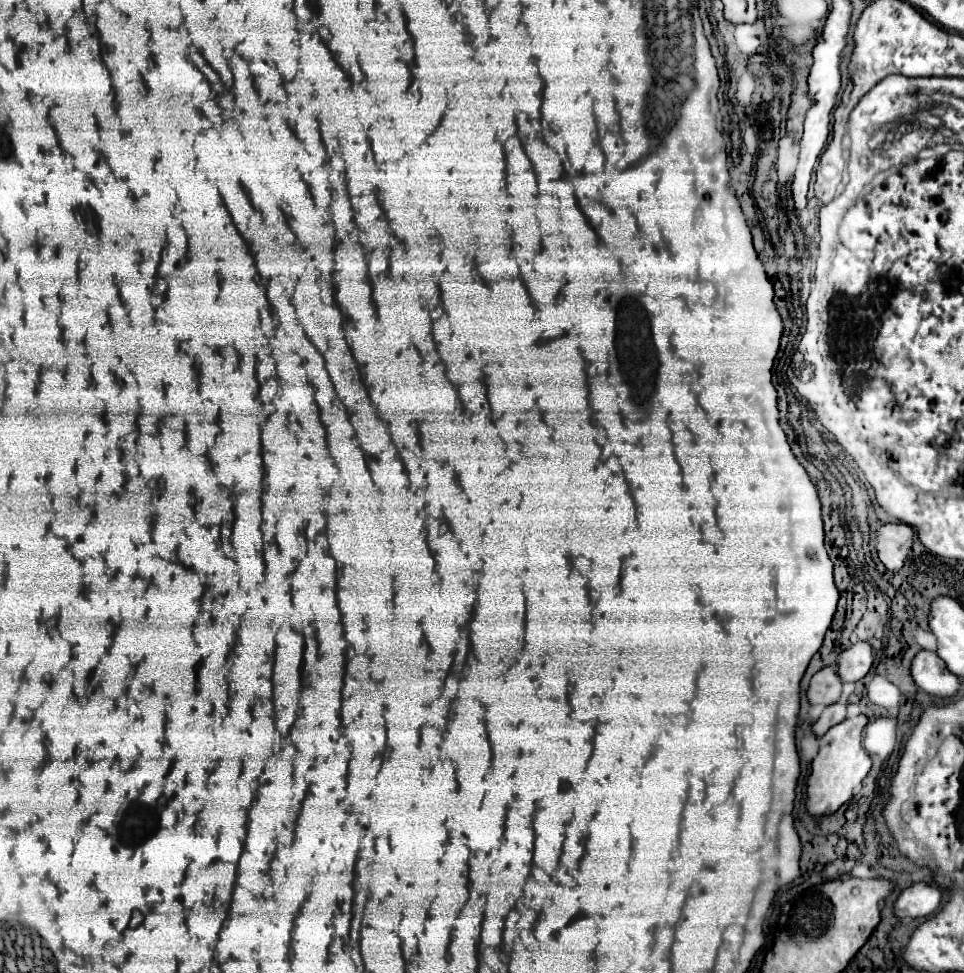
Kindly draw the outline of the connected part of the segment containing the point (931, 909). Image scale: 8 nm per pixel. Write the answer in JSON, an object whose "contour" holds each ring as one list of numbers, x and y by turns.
{"contour":[[914,883,900,893,894,905,896,917,928,917,936,913,942,901,942,891,936,885]]}

